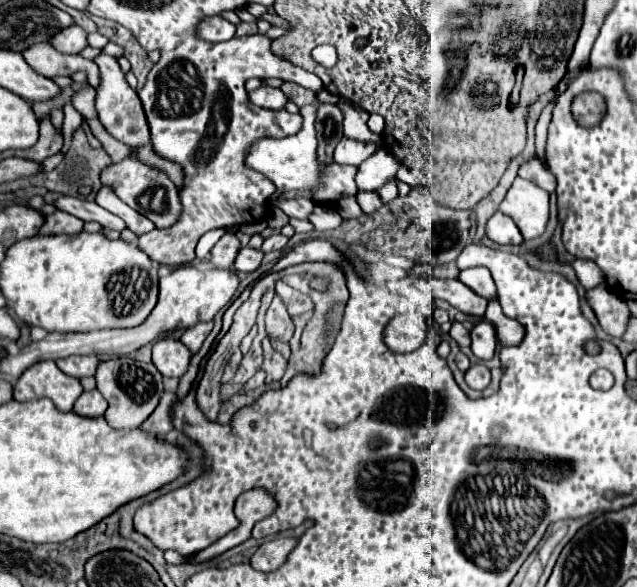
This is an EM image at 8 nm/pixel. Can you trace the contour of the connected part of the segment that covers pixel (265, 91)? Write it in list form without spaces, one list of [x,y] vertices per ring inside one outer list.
[[[260,86],[258,90],[250,92],[250,102],[260,106],[260,108],[268,108],[268,110],[282,110],[288,102],[286,94],[278,88],[270,88],[270,86]]]

